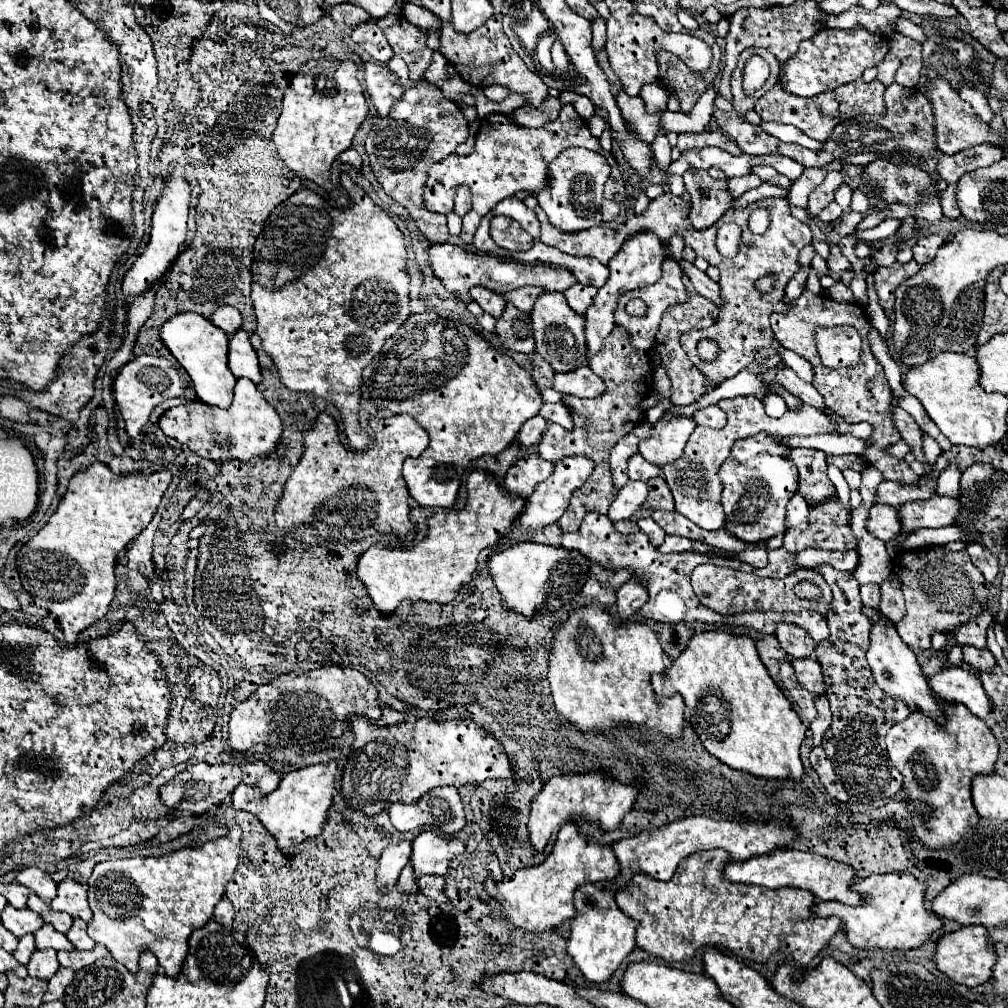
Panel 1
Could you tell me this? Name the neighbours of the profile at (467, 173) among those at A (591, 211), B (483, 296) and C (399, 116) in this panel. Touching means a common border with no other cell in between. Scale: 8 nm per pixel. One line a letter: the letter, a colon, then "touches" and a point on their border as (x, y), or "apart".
A: touches (553, 160)
B: apart
C: touches (426, 182)

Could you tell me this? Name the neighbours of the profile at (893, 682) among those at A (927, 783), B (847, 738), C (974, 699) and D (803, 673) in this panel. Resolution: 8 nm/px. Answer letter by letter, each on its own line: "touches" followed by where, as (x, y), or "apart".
A: touches (932, 719)
B: touches (874, 678)
C: touches (932, 692)
D: apart

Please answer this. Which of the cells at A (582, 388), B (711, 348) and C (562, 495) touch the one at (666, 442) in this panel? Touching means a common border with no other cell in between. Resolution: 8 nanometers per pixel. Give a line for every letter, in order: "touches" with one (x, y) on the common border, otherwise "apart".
A: apart
B: apart
C: apart

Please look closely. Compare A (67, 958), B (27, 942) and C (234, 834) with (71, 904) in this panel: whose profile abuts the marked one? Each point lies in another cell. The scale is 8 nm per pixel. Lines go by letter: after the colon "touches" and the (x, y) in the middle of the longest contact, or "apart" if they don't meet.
A: apart
B: apart
C: touches (88, 904)

